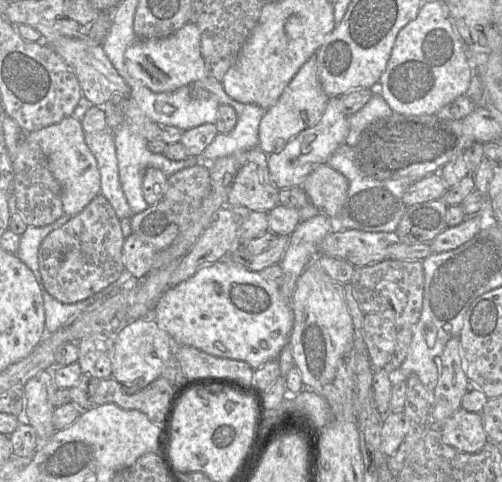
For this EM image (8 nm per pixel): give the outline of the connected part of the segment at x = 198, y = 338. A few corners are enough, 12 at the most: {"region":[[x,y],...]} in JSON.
{"region":[[229,259],[169,287],[176,346],[253,369],[290,342],[291,300]]}

